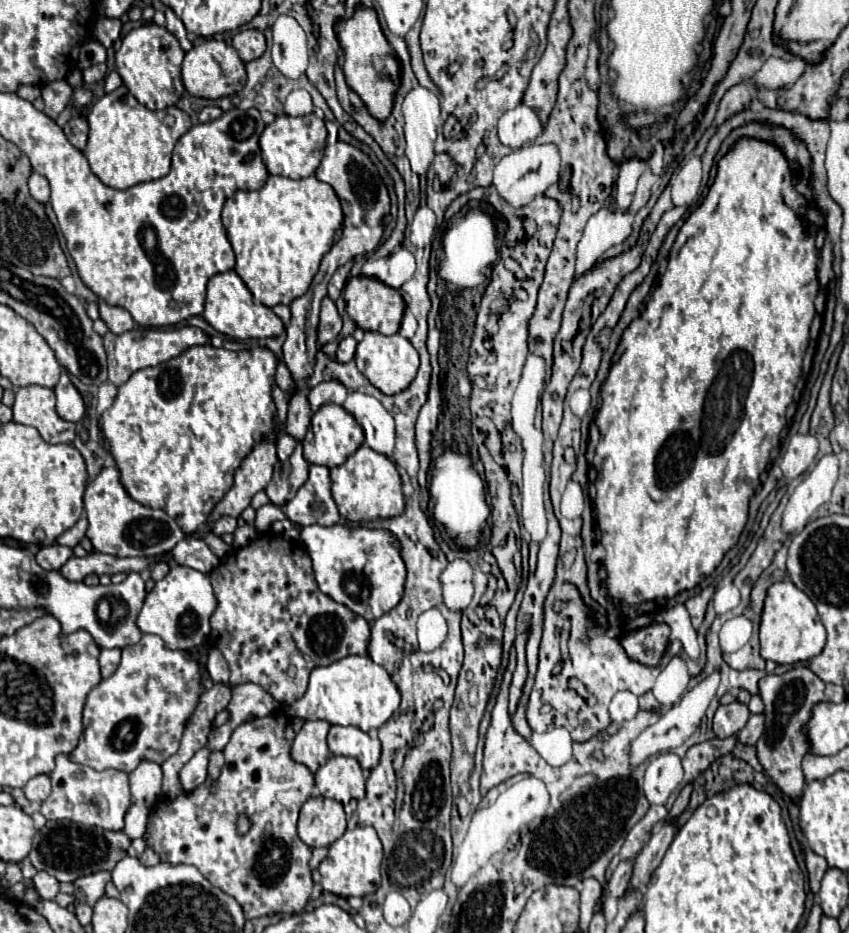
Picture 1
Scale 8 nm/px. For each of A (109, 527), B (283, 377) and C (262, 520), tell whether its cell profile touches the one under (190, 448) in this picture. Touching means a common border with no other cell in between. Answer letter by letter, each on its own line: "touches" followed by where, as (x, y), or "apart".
A: touches (147, 505)
B: touches (275, 371)
C: apart

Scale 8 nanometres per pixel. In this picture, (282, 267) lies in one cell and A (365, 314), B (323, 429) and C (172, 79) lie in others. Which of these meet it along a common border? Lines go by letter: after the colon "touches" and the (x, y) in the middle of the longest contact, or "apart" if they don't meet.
A: apart
B: apart
C: apart

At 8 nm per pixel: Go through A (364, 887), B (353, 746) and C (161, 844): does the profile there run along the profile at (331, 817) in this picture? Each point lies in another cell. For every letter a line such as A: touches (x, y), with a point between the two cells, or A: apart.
A: touches (336, 839)
B: apart
C: touches (301, 839)

